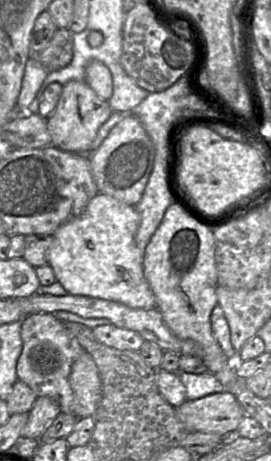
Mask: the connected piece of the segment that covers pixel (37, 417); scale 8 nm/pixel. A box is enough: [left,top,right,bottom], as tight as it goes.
[21,397,61,439]

